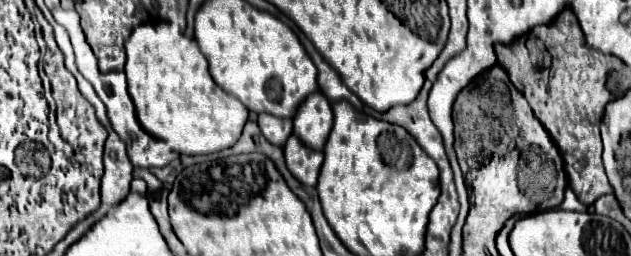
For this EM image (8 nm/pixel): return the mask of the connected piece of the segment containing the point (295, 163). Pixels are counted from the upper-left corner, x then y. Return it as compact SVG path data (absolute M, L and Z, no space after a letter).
M290 135L286 145L284 145L284 155L286 155L288 169L292 171L294 177L298 177L300 183L316 185L318 167L324 161L324 153L322 151L306 149L306 145L302 145L302 141L298 141L298 137Z

